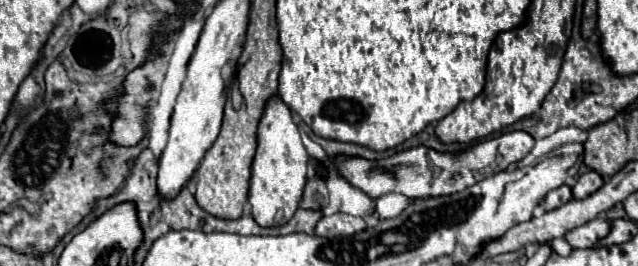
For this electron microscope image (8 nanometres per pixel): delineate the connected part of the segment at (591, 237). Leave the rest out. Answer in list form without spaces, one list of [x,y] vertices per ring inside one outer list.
[[[598,216],[574,230],[570,230],[566,234],[566,242],[572,248],[592,248],[596,246],[602,238],[606,238],[610,234],[610,220],[606,220],[604,216]]]

